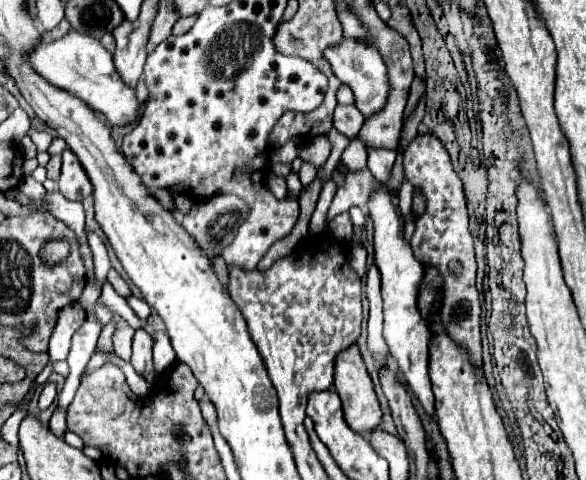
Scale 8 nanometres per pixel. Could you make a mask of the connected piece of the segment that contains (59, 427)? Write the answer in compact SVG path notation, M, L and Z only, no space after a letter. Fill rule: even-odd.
M57 409L49 421L49 429L55 433L55 435L63 435L67 431L67 425L65 425L65 411Z

